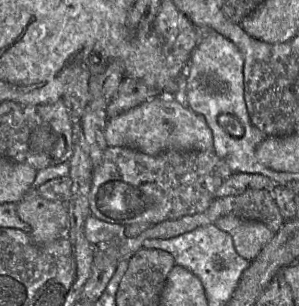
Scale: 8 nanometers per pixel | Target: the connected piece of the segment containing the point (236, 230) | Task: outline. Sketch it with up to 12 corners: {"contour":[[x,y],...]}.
{"contour":[[228,214],[215,225],[251,261],[275,235],[264,223]]}

